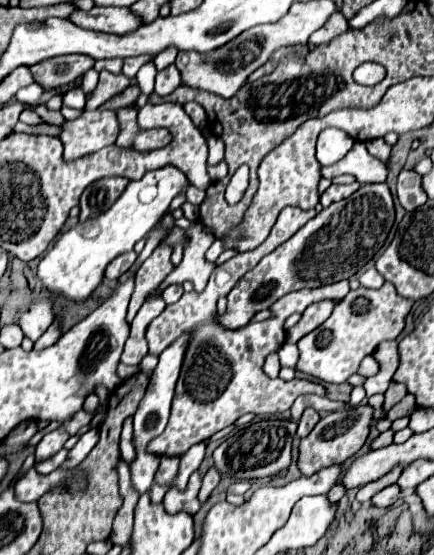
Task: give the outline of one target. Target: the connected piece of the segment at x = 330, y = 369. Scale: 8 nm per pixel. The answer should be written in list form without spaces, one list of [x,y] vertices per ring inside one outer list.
[[[384,283],[380,289],[358,287],[356,291],[350,291],[336,303],[332,315],[318,329],[298,341],[300,356],[296,371],[324,383],[344,383],[358,371],[360,361],[374,353],[380,341],[392,341],[402,333],[412,303],[412,299],[400,297],[390,283]]]

